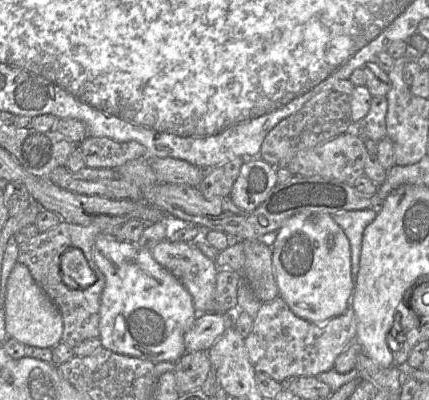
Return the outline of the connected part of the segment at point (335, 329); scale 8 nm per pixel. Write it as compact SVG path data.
M279 296L269 303L261 305L253 318L253 326L249 335L244 338L249 360L256 372L264 373L281 382L291 376L314 376L334 368L337 356L356 339L356 316L351 307L343 314L326 323L311 323L296 316L286 302Z

